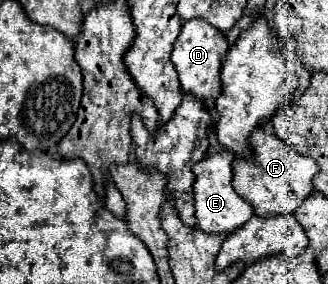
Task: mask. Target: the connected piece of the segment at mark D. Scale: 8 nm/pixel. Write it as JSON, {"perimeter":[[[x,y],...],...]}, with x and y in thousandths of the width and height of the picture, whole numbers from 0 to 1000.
{"perimeter":[[[588,63],[588,77],[564,77],[546,134],[534,141],[527,183],[521,183],[521,218],[540,246],[546,296],[558,324],[576,324],[613,352],[655,345],[674,324],[674,211],[692,190],[698,155],[686,127],[668,106],[649,106],[631,77],[613,77]]]}

